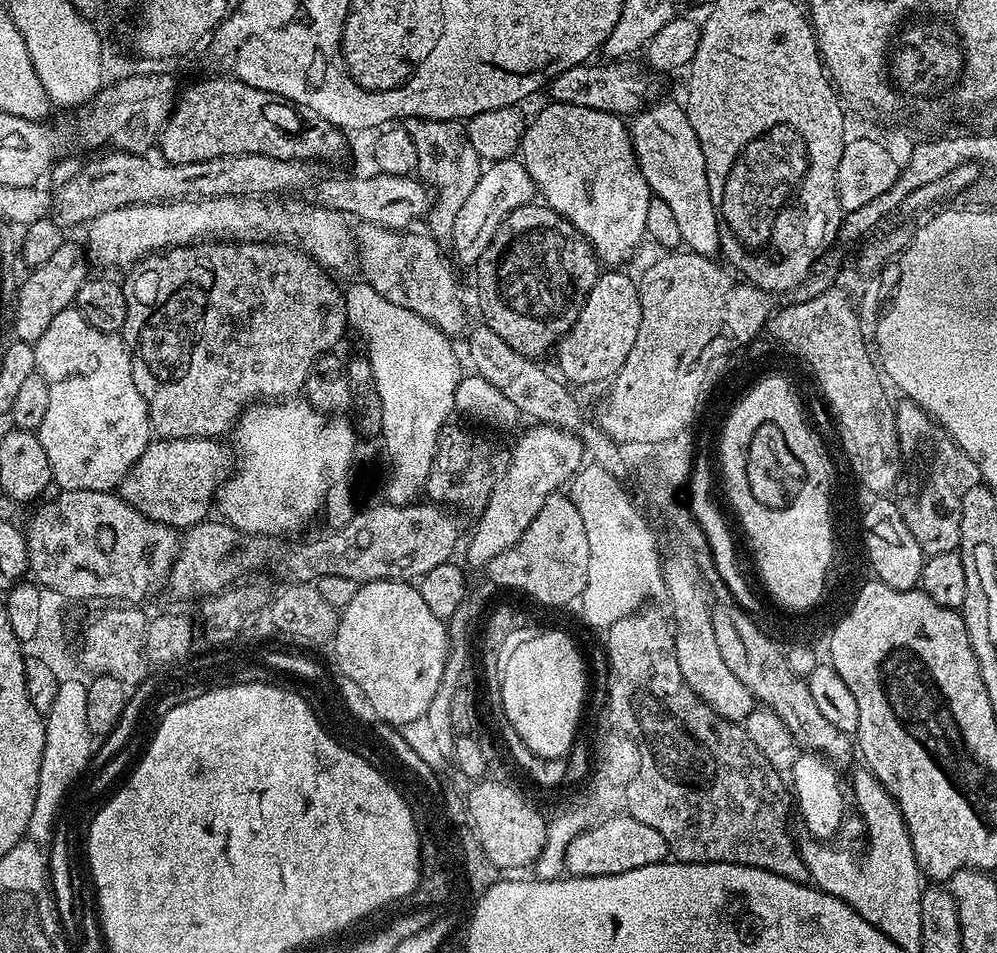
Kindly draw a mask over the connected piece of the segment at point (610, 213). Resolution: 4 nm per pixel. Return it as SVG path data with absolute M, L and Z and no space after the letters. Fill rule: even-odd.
M548 102L525 127L518 152L524 168L536 183L537 193L544 195L543 203L569 220L588 239L601 265L624 266L635 254L636 247L646 240L646 210L653 198L632 148L629 125L613 112Z

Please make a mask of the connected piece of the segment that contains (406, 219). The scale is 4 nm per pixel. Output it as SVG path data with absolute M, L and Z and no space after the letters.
M381 172L374 174L374 176L358 176L356 178L328 178L320 185L318 185L319 183L315 185L317 188L314 197L312 197L313 201L319 207L334 209L348 216L354 214L359 221L376 224L390 230L407 231L415 225L414 222L427 217L429 209L432 208L434 196L431 189L422 180L413 175L386 175Z

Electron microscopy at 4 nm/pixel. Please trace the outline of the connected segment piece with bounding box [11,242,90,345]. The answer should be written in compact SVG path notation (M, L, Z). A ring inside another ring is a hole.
M65 242L54 250L54 254L48 261L42 262L42 266L31 269L28 277L19 281L14 301L16 301L16 317L12 320L11 331L15 339L35 345L42 334L46 334L46 326L62 310L73 307L76 303L78 290L90 279L90 261L85 249L76 242Z

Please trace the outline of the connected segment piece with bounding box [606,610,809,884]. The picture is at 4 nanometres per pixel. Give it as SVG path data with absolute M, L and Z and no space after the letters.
M648 611L632 612L631 615L612 625L606 632L606 636L608 636L608 687L606 687L606 694L612 698L612 716L616 716L616 720L620 720L620 724L624 724L624 728L628 728L628 732L632 732L632 736L636 736L636 740L640 740L638 750L641 752L641 765L638 766L638 772L634 774L633 780L625 786L626 796L623 807L626 809L627 815L633 816L645 826L658 830L658 834L662 834L662 838L666 838L668 854L673 861L682 864L754 866L758 870L766 870L770 874L790 878L799 884L809 883L806 862L802 862L797 841L795 839L792 841L792 836L788 833L790 795L783 784L783 779L766 760L762 751L754 746L754 742L750 740L750 735L747 734L744 726L731 720L723 720L709 704L702 702L702 698L698 698L698 694L694 694L694 690L690 688L686 678L682 678L682 670L678 670L676 638L665 613L663 616L660 612Z

